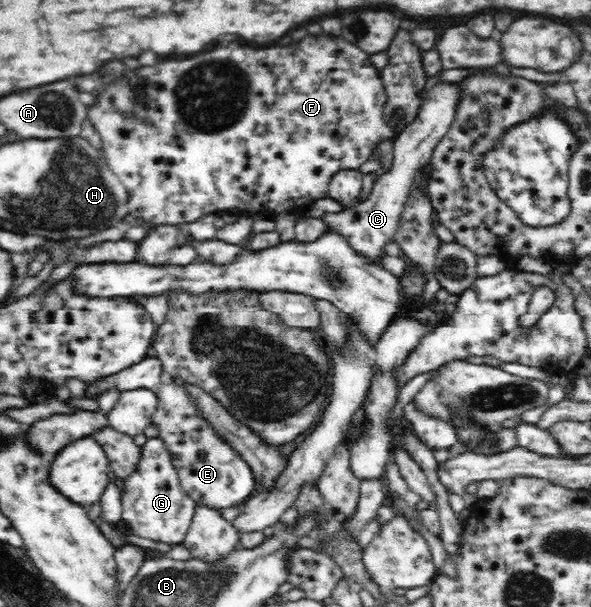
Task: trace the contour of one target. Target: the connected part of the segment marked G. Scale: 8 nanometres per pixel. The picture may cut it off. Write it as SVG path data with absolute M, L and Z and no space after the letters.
M148 438L140 446L139 462L135 464L135 470L123 480L123 514L120 521L134 535L170 545L184 541L191 518L195 514L195 501L180 487L179 475L172 458L171 451L167 449L167 443L162 438Z

